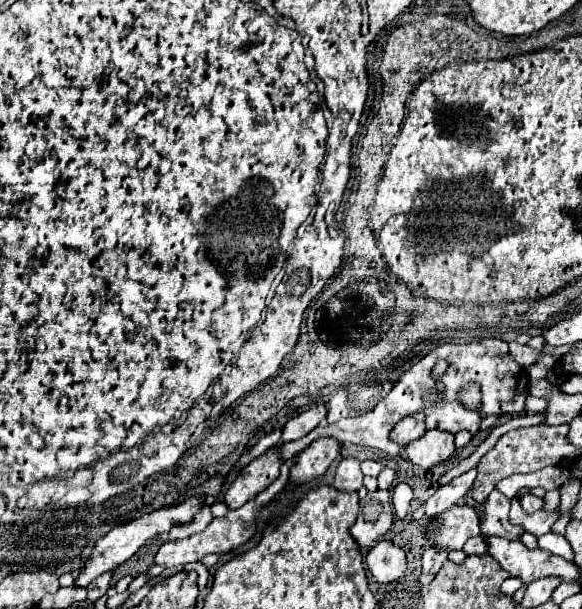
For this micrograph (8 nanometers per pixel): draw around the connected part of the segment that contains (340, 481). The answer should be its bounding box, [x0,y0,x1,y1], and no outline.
[332,458,364,492]

